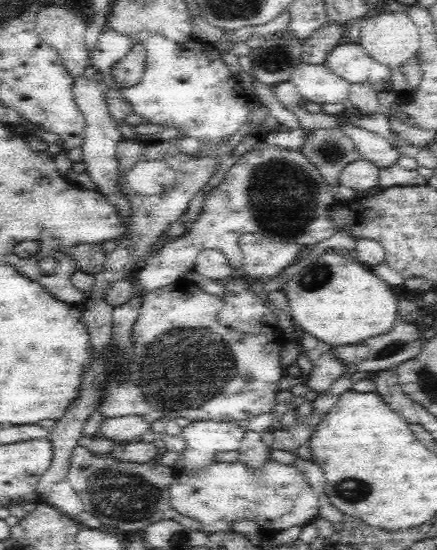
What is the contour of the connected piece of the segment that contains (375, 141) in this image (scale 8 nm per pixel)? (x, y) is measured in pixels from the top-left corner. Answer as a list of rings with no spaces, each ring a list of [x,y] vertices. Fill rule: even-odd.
[[[355,125],[342,126],[342,131],[354,142],[359,158],[373,162],[380,169],[397,164],[401,154],[384,137]]]

